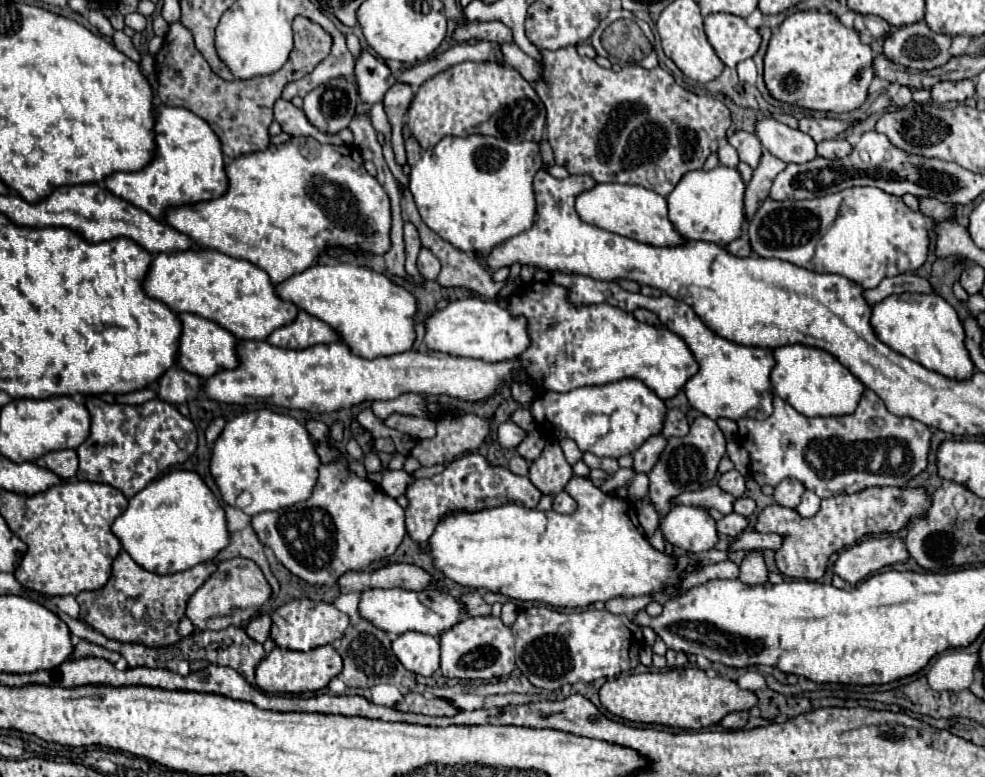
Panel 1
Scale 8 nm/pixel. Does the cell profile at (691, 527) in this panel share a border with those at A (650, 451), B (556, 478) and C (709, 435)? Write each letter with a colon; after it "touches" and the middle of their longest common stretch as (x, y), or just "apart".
A: apart
B: apart
C: touches (667, 512)

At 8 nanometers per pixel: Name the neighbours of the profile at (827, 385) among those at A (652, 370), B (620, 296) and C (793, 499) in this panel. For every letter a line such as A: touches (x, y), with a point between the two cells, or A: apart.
A: apart
B: touches (771, 372)
C: apart

